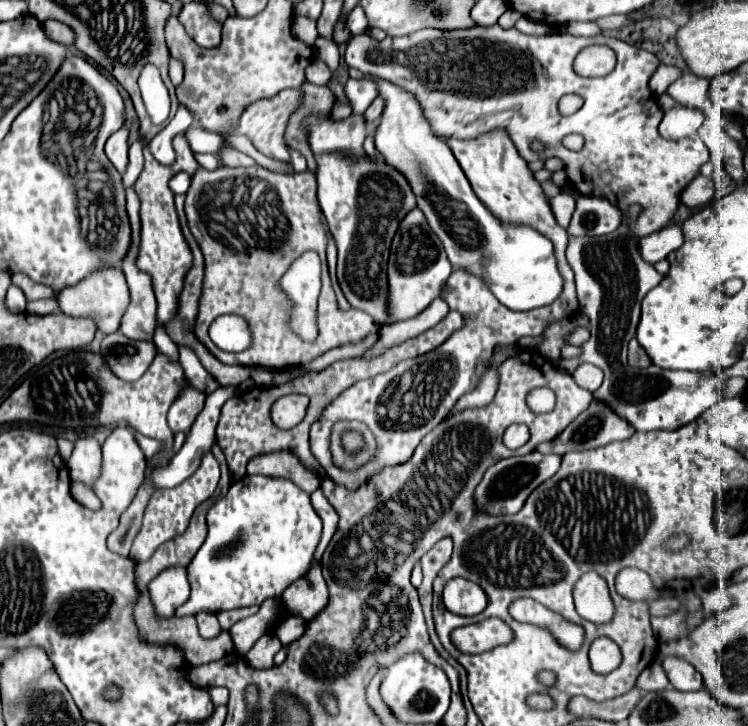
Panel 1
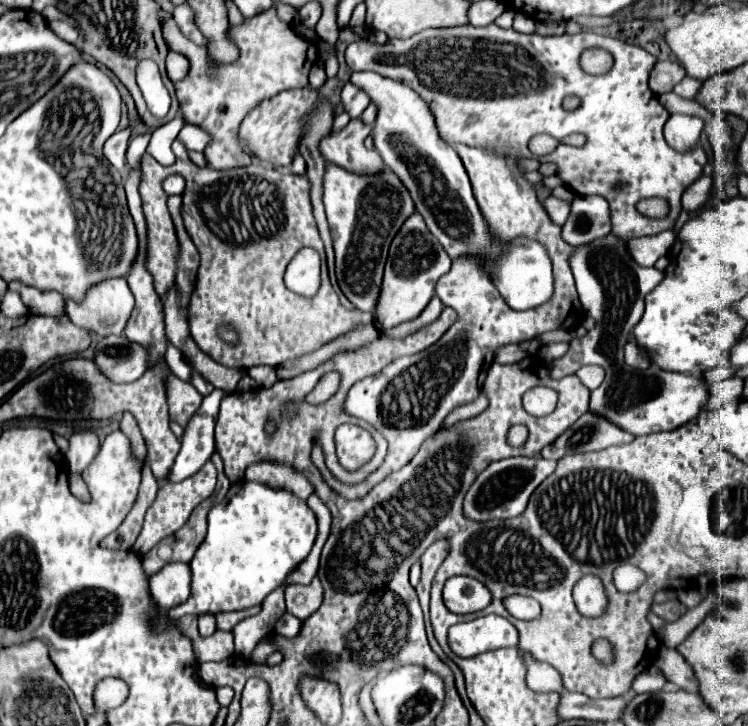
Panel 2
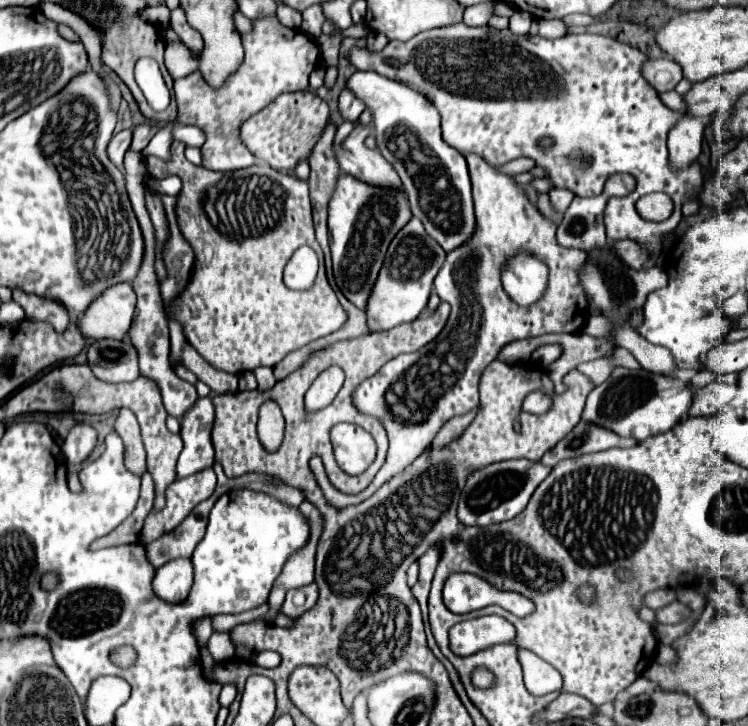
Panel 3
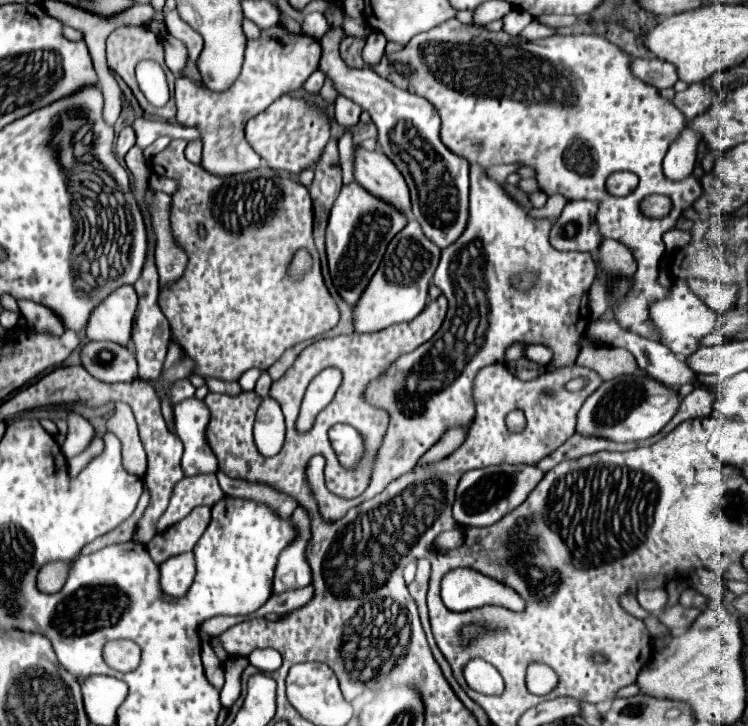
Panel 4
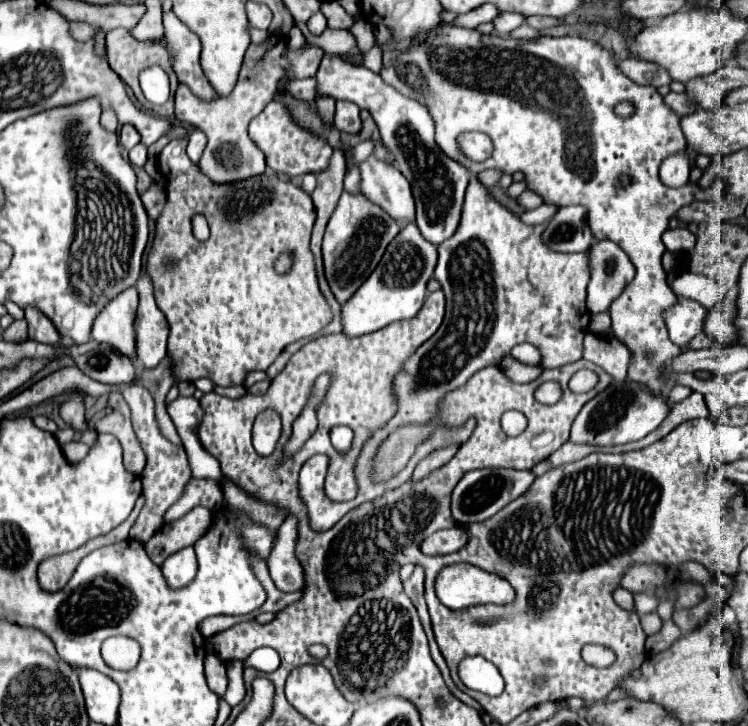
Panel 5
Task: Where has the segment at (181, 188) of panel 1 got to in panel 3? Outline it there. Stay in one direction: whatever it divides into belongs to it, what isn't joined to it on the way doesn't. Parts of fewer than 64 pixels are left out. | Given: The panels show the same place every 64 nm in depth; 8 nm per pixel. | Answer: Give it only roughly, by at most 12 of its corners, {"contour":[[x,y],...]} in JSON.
{"contour":[[170,176],[154,180],[152,186],[160,194],[176,196],[180,178]]}

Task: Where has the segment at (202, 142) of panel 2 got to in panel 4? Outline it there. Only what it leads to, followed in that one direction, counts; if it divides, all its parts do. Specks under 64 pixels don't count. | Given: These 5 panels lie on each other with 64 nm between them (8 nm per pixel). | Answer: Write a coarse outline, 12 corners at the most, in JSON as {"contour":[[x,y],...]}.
{"contour":[[134,118],[136,146],[150,146],[158,136],[200,138],[196,128],[152,118]]}

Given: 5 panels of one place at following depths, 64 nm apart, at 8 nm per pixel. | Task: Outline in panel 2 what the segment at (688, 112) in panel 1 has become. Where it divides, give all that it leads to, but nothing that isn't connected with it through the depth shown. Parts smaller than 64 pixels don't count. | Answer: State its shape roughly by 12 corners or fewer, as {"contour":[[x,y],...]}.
{"contour":[[672,114],[664,136],[676,152],[698,144],[704,122]]}

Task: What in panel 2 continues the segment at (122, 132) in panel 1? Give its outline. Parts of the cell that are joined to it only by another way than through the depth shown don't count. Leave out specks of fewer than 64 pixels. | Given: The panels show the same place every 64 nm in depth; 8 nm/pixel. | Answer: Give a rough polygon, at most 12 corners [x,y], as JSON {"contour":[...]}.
{"contour":[[130,128],[112,134],[104,156],[116,170],[126,166]]}

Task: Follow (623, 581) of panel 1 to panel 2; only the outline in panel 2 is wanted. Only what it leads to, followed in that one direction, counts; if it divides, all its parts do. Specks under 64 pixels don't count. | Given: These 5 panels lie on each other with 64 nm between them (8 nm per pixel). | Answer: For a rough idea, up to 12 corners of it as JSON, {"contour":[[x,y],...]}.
{"contour":[[622,564],[614,570],[620,592],[632,592],[644,584],[644,572]]}

